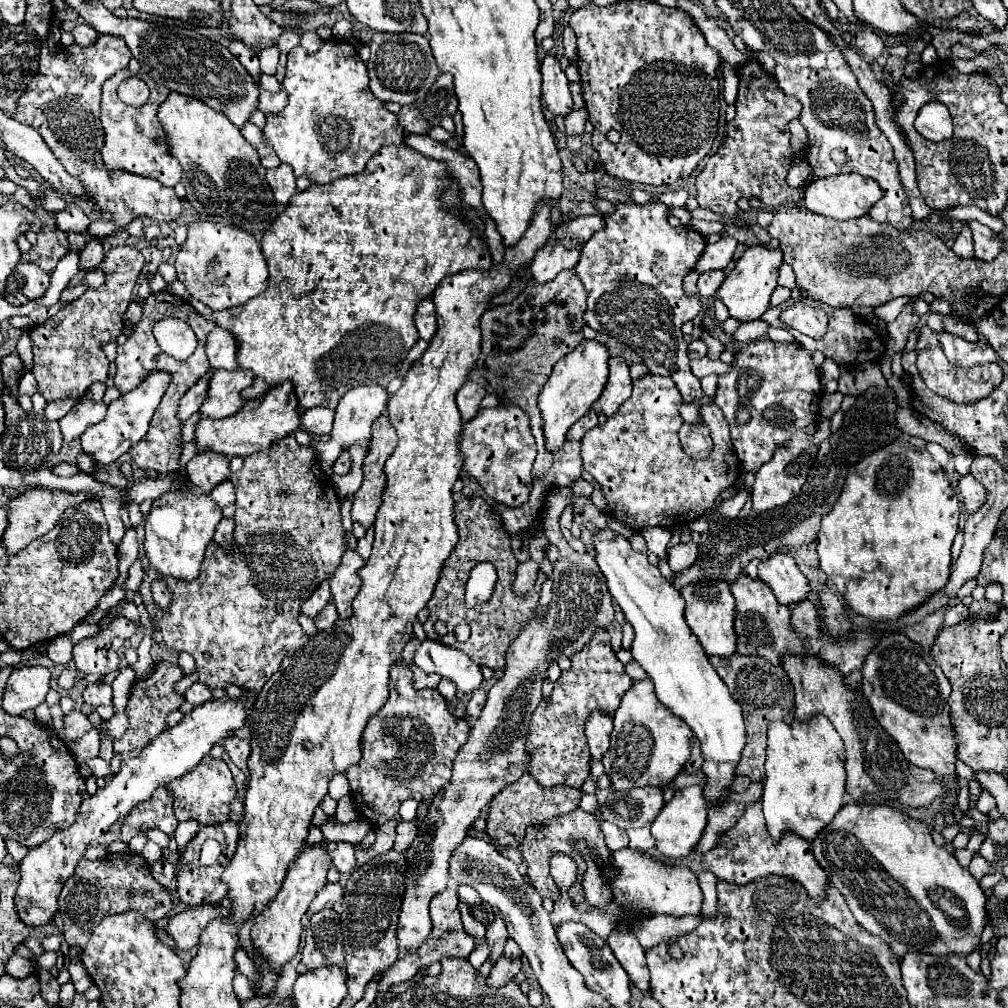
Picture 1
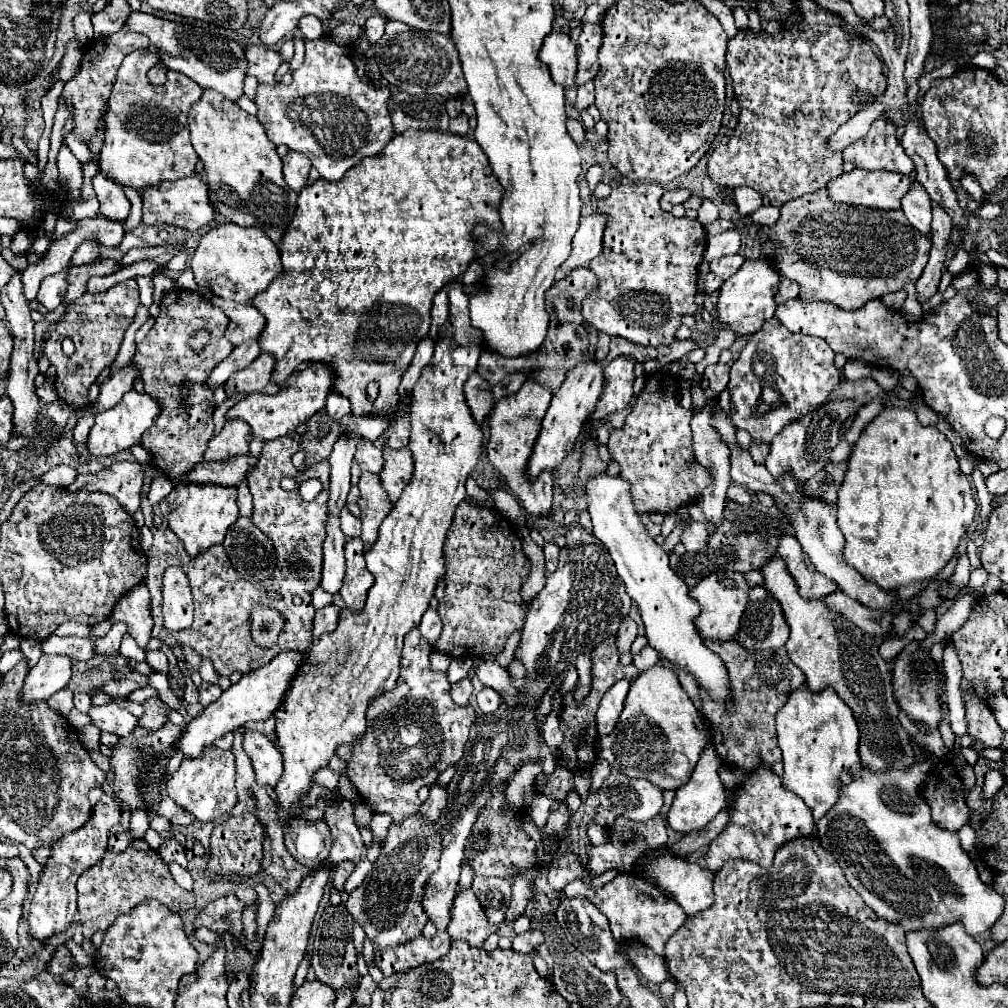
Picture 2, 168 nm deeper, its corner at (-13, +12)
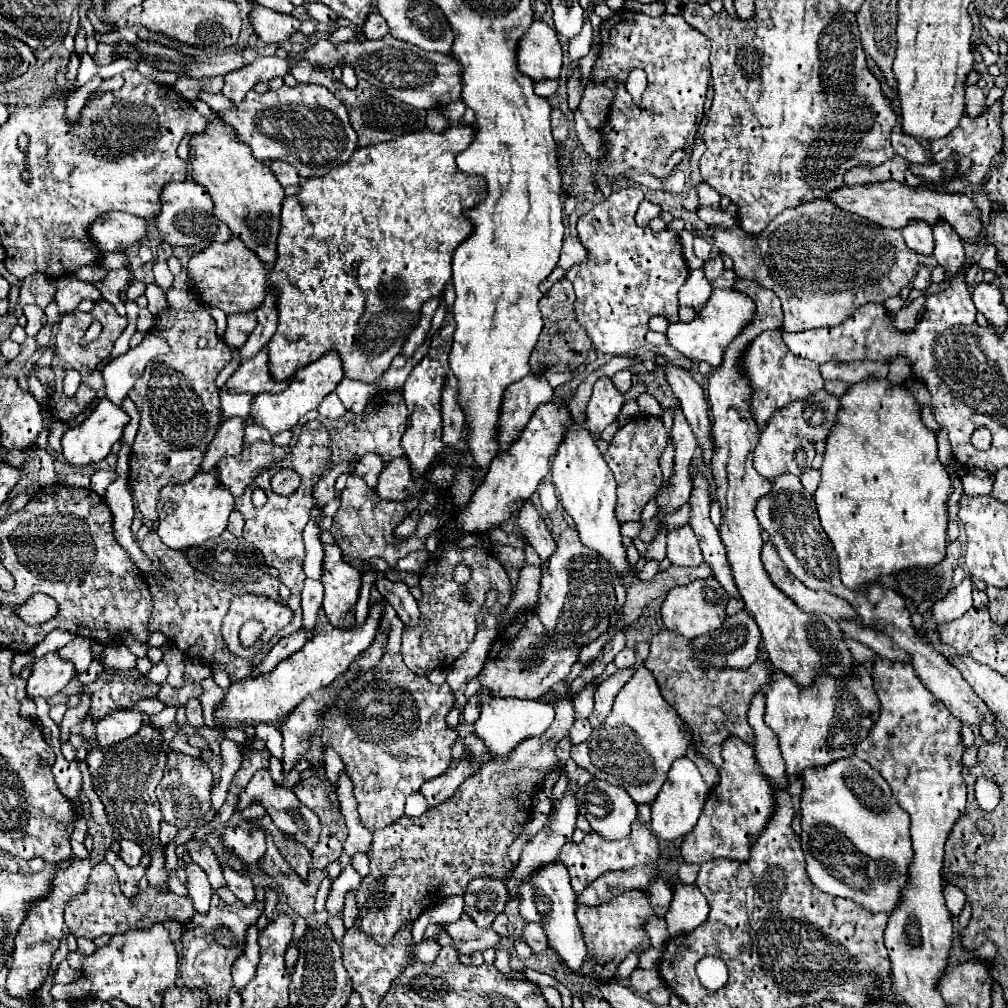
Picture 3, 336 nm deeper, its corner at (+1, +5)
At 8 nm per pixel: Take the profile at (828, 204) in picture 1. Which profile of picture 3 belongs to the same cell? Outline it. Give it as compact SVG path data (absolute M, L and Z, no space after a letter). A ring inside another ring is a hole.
M888 180L888 182L876 182L876 184L864 184L864 186L842 186L838 188L832 198L836 206L840 206L846 212L852 212L856 216L862 216L870 222L876 222L884 228L894 228L902 230L908 222L912 220L924 220L930 226L936 224L938 220L948 222L954 232L960 236L964 242L978 244L978 234L982 232L982 220L980 220L980 210L972 198L966 194L946 194L938 190L930 190L926 186L910 188L906 184Z

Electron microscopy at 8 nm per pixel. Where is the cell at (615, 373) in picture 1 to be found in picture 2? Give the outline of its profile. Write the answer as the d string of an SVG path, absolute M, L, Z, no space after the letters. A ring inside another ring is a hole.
M620 355L604 367L606 389L604 389L604 395L598 401L598 407L592 415L596 421L602 423L602 419L606 419L610 413L626 409L626 405L634 397L632 387L634 387L634 381L636 381L636 373L634 373L636 363L638 361L634 357Z

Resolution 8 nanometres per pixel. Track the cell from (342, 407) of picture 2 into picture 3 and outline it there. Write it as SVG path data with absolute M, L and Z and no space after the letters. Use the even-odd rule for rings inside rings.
M336 392L328 394L328 398L324 398L322 404L318 406L318 414L324 416L324 418L330 418L330 420L340 418L344 412L346 412L346 408L344 408L344 404L340 402L340 398L336 396Z

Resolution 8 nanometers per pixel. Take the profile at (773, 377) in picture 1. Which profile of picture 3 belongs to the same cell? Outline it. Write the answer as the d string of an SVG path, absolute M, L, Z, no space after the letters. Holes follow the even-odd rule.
M768 330L762 332L744 352L744 358L740 360L740 370L744 374L748 374L752 388L754 388L754 396L752 396L752 414L756 418L756 422L760 424L760 428L766 426L768 418L780 410L782 406L800 400L800 398L808 398L808 394L814 394L816 390L822 390L824 380L820 376L820 366L816 362L808 362L802 360L798 356L794 356L788 346L782 342L782 334L778 330Z

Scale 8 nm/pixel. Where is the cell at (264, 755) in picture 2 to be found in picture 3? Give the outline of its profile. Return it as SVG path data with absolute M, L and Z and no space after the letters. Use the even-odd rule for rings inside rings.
M258 770L258 772L252 776L252 780L248 782L248 786L240 792L238 798L240 798L238 810L244 810L244 808L250 806L254 800L260 802L260 804L266 808L266 814L268 814L268 816L272 818L272 822L276 824L276 828L282 830L290 840L304 844L308 850L312 850L312 848L318 844L320 832L322 832L322 830L320 830L318 816L316 816L310 808L306 808L304 804L300 804L300 800L296 798L296 794L294 794L292 790L276 786L268 770Z

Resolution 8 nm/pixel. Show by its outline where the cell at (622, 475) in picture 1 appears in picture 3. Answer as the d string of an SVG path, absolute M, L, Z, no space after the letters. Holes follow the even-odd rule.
M638 416L632 422L628 422L626 426L622 426L616 436L612 438L608 452L604 454L606 464L610 466L610 470L614 472L616 478L616 518L624 524L624 522L632 522L632 520L640 520L640 512L646 506L646 502L658 492L660 484L662 484L662 470L660 470L660 456L666 448L666 428L664 422L656 416Z

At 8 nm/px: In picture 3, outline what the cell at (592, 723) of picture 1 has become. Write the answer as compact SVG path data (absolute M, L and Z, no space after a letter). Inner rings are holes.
M634 668L616 670L616 674L612 674L610 678L606 678L604 682L598 684L596 694L594 694L594 712L592 712L590 718L588 718L590 724L592 724L592 728L600 726L600 724L606 720L606 714L608 714L610 708L612 708L614 696L616 696L618 690L630 680L630 676L632 676L634 672L636 672Z

